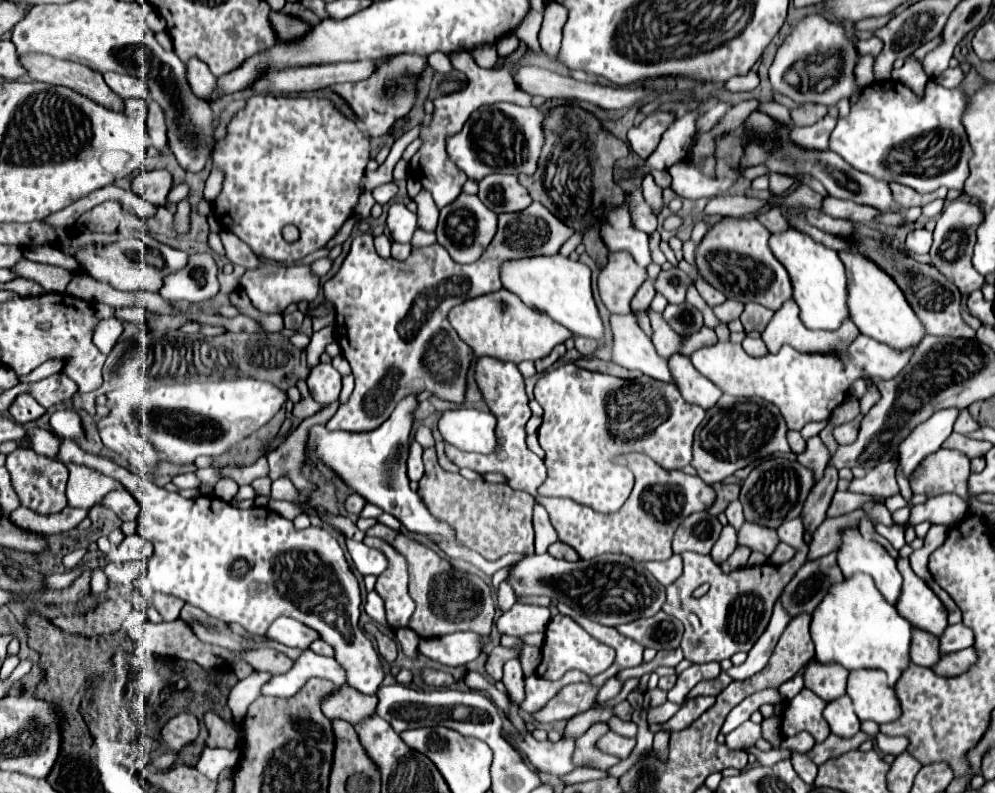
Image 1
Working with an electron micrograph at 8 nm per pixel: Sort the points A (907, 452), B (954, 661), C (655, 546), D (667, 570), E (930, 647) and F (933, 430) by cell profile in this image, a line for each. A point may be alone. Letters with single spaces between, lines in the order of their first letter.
A F
B
C
D
E

